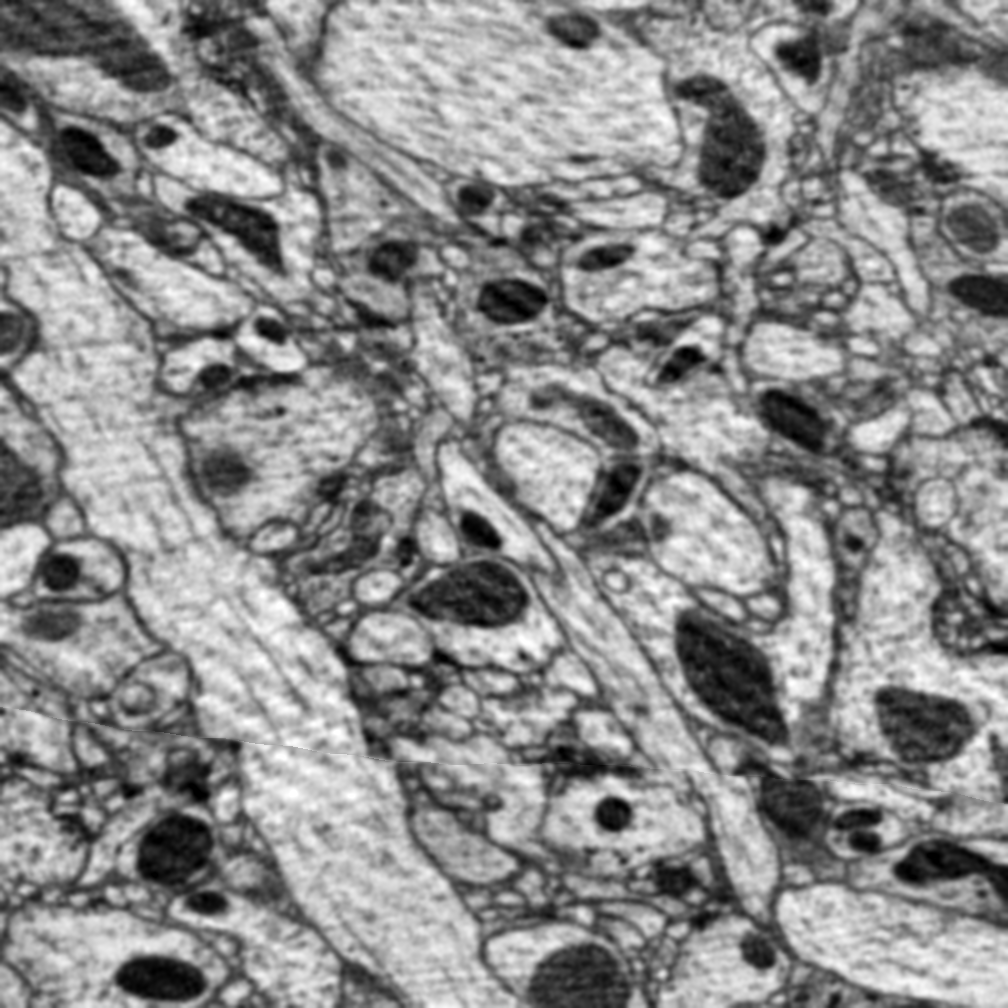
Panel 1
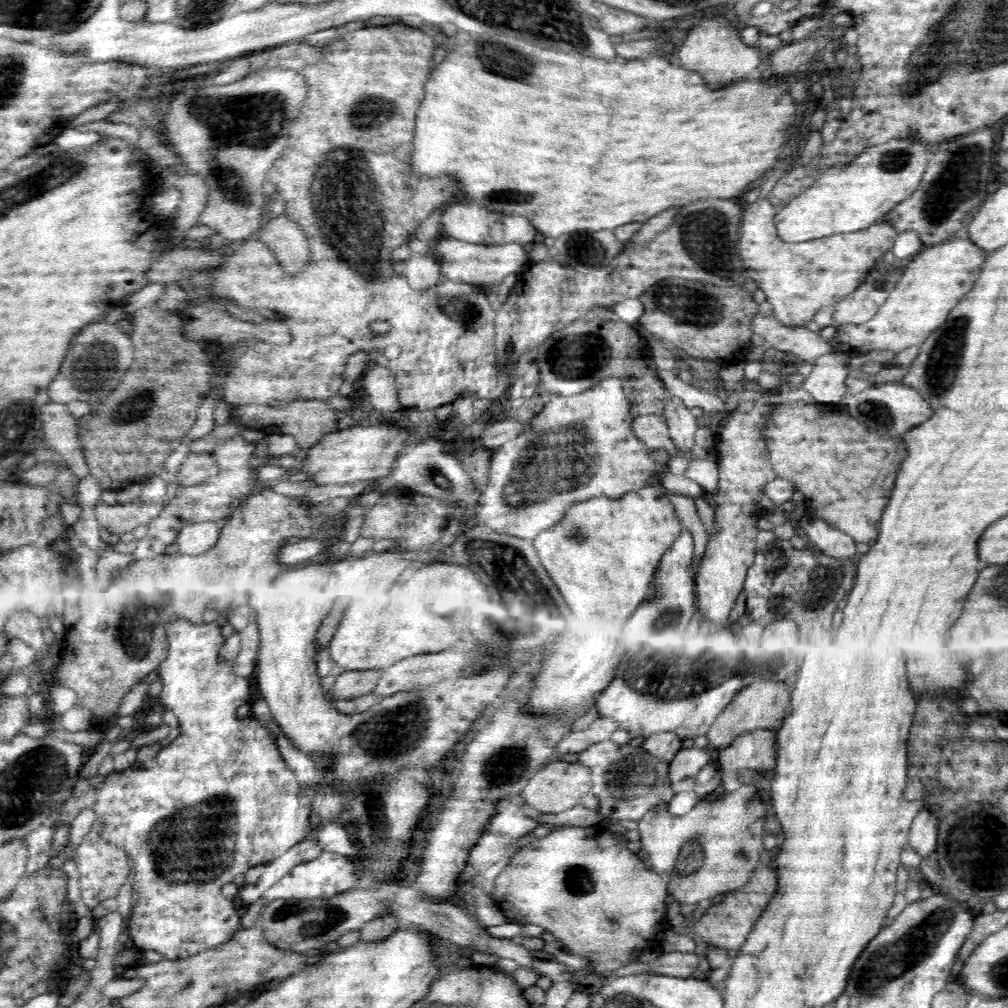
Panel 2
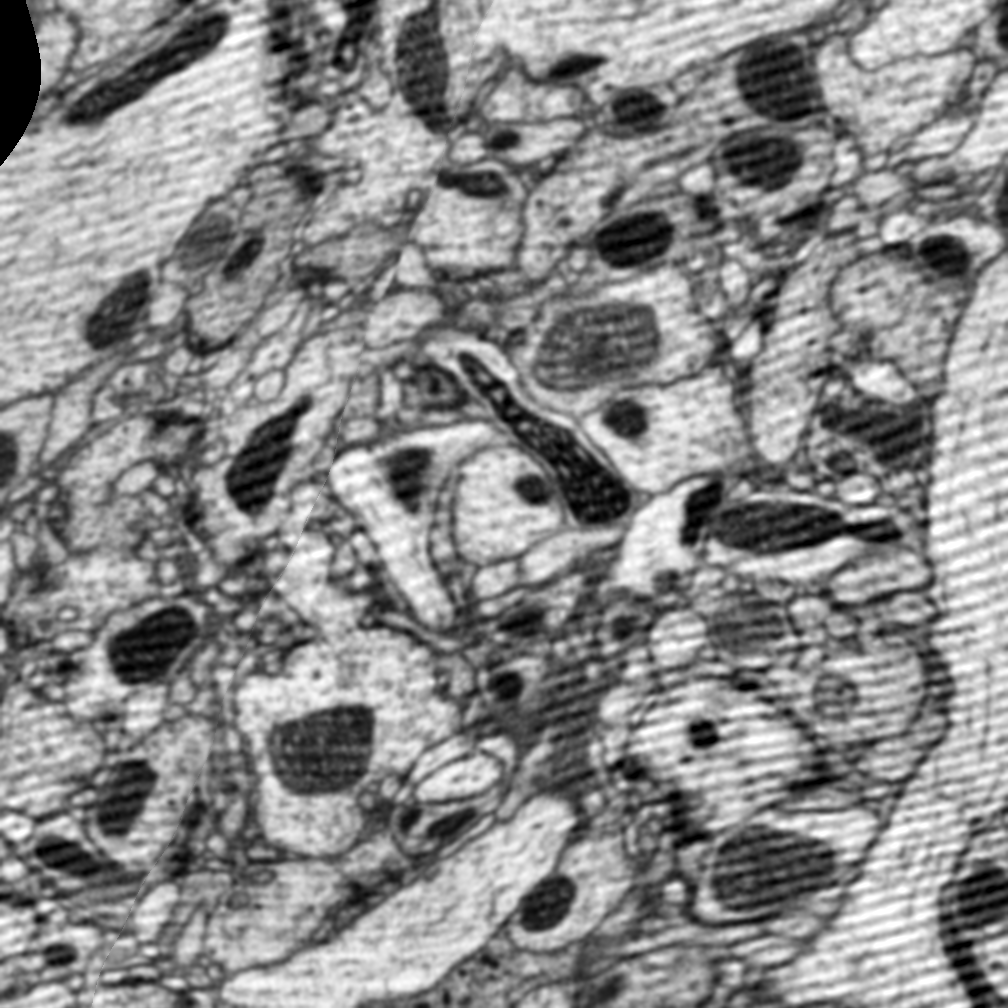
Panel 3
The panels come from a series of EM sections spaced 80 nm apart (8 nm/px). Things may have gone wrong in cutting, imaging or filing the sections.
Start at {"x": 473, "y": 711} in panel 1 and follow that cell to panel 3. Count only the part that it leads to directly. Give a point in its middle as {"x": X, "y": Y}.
{"x": 805, "y": 613}

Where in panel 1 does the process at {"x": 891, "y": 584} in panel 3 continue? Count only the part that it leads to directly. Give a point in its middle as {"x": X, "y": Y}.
{"x": 380, "y": 635}

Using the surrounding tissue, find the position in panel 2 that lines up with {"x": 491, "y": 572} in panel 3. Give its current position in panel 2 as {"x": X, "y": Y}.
{"x": 364, "y": 674}

